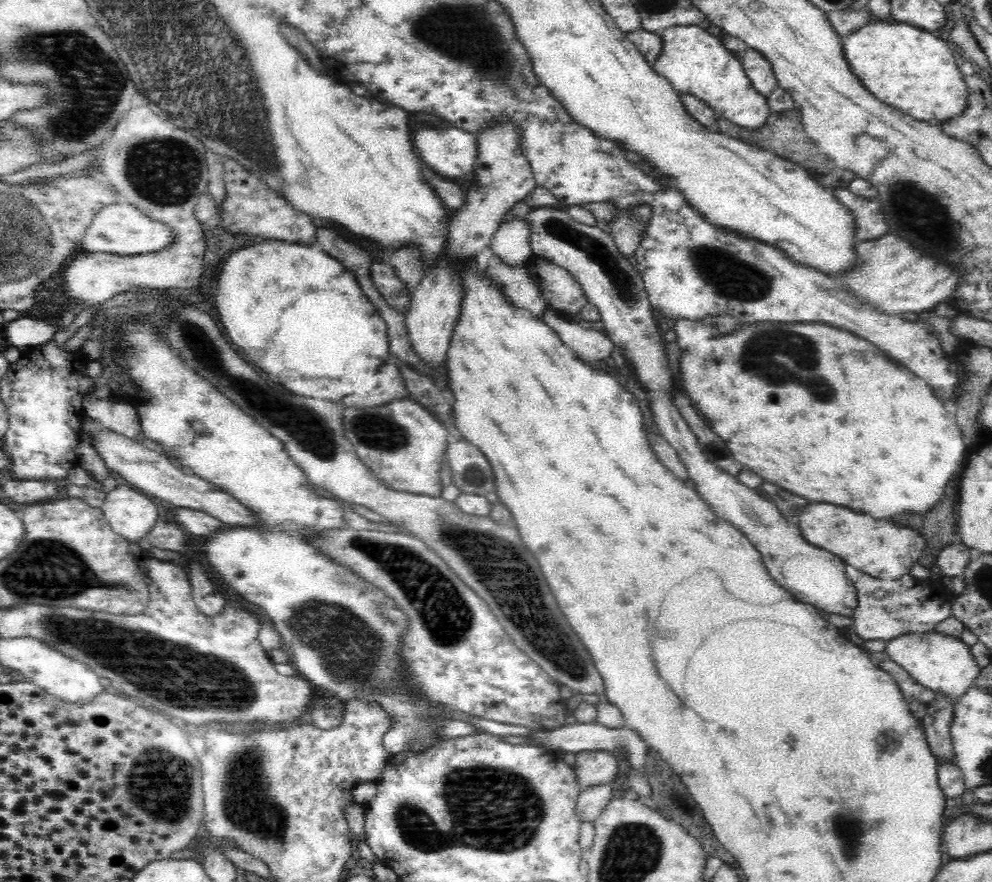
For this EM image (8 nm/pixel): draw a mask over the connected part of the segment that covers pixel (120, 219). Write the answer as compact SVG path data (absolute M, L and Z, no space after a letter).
M121 201L104 207L89 224L88 230L81 240L82 251L134 255L158 252L158 250L166 248L168 244L172 244L172 229L168 228L166 223L157 223L156 220L144 216L134 205Z

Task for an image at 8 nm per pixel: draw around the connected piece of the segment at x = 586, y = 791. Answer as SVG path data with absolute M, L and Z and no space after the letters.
M610 783L582 789L578 800L576 800L578 819L582 822L595 821L612 798L612 786Z

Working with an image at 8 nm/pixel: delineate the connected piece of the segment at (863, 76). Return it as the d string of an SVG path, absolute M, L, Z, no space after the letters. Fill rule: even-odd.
M876 21L861 26L843 39L843 53L860 82L878 100L900 108L902 112L921 121L940 124L958 118L967 108L968 85L954 55L957 49L950 41L934 36L929 31L898 21Z

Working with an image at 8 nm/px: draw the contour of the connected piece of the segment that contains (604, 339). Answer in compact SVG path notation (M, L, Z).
M552 308L546 310L542 320L586 363L592 364L596 360L608 358L614 350L614 343L600 330L584 328L574 320L565 319Z

